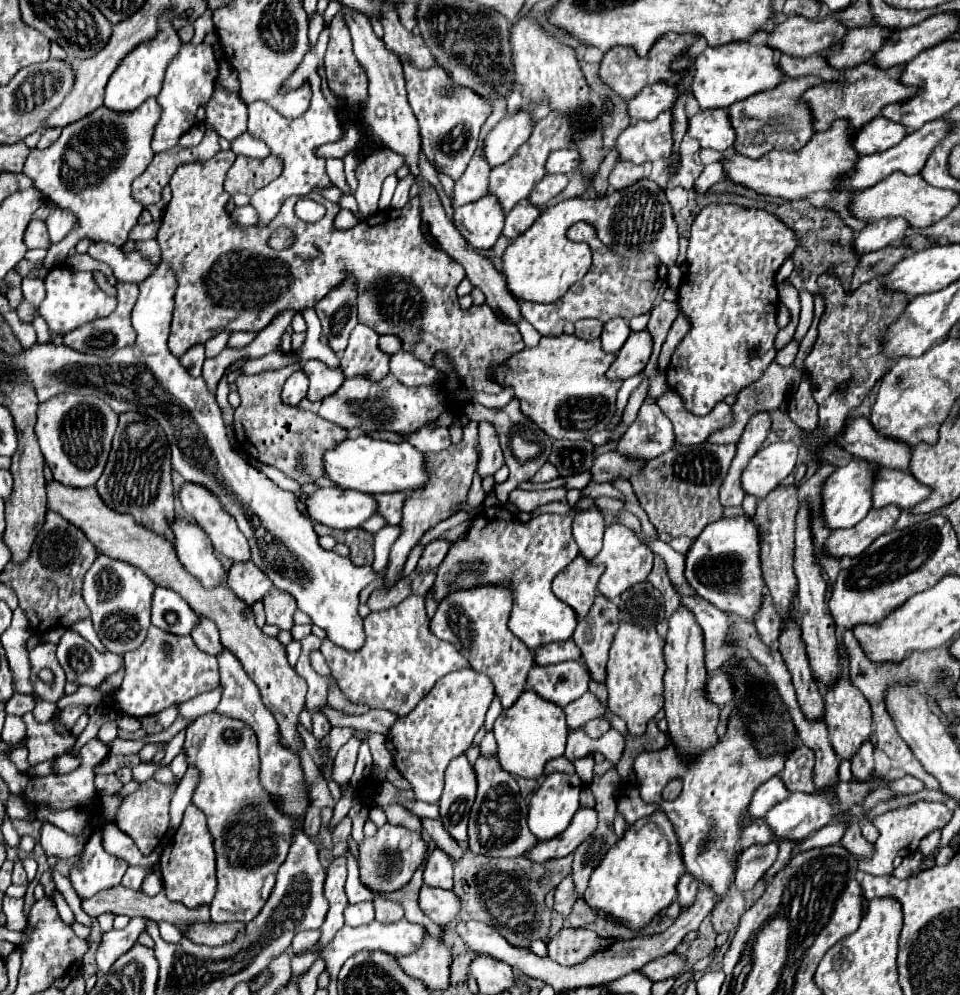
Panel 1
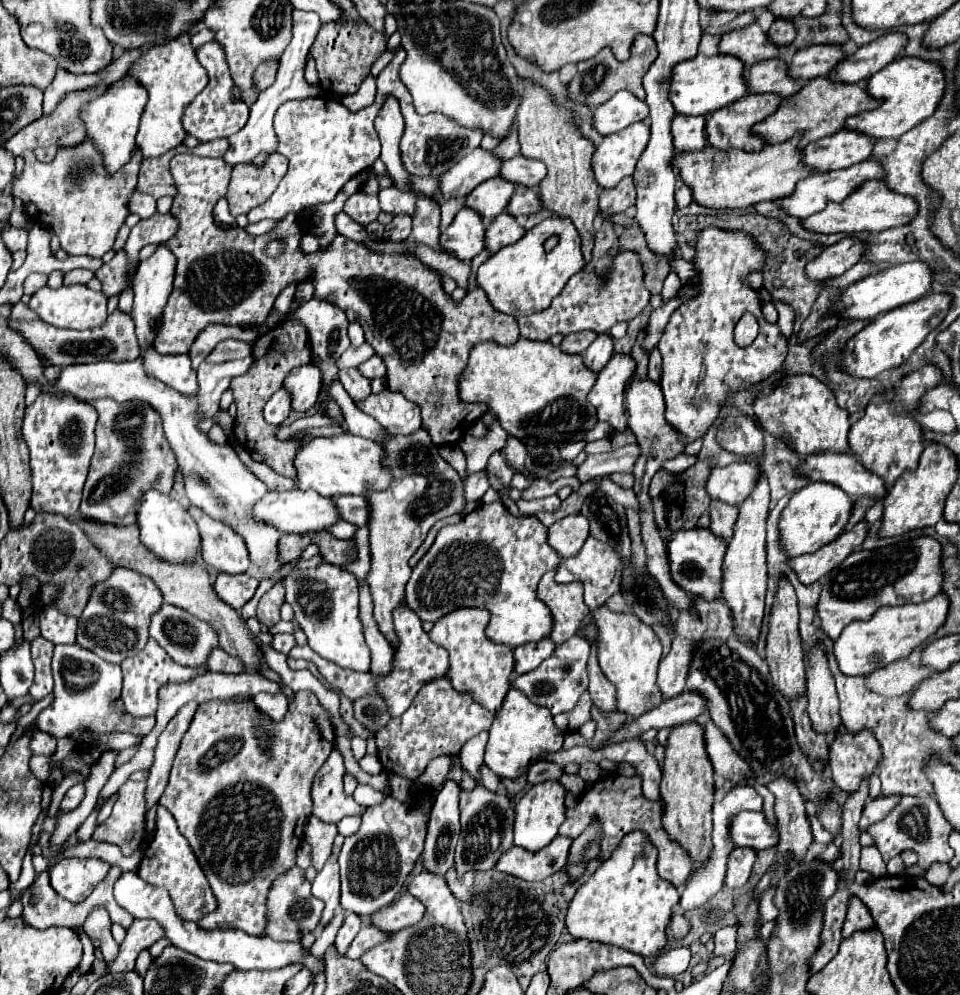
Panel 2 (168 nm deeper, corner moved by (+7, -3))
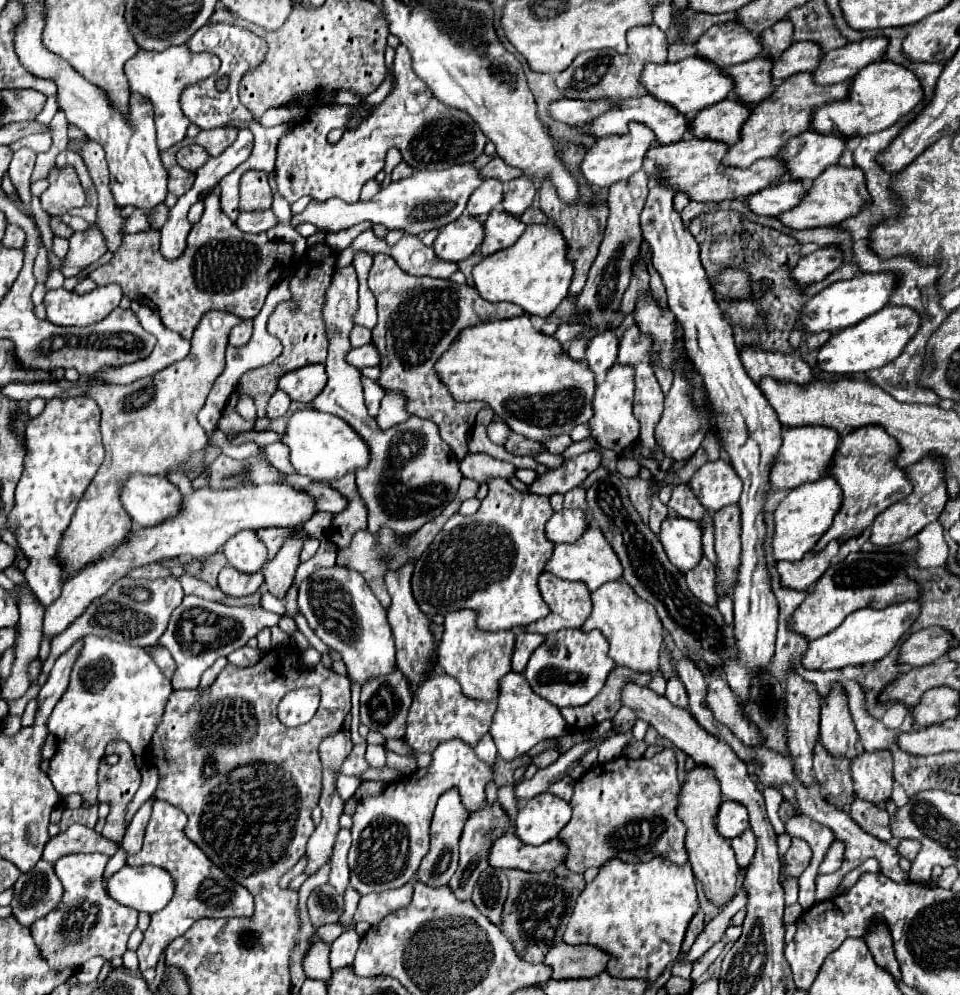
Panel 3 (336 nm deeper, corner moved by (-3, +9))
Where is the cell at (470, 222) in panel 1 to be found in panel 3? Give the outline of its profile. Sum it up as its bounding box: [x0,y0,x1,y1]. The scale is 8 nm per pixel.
[433,214,485,262]

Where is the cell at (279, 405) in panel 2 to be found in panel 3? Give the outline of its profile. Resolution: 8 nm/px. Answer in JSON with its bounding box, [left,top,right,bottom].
[267,390,291,418]

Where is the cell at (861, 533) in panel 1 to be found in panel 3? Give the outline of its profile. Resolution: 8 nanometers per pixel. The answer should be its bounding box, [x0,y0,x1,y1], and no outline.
[777,542,841,590]

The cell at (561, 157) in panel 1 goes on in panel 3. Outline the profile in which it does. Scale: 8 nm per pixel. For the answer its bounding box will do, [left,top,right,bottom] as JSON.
[481,156,523,182]

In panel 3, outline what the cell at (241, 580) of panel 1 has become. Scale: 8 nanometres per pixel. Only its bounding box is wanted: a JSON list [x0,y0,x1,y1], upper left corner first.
[219,566,263,598]

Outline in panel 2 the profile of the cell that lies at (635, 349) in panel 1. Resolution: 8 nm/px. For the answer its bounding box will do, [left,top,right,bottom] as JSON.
[587,354,635,432]

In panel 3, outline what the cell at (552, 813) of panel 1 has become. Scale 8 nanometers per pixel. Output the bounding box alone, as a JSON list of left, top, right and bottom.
[515,792,571,844]

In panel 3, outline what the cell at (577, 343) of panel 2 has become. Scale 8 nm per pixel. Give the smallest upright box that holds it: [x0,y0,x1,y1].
[567,338,589,360]

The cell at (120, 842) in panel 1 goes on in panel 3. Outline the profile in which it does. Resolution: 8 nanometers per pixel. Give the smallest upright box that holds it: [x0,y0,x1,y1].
[43,824,119,862]

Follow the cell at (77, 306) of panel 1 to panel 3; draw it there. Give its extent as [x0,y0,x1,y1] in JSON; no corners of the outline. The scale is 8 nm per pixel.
[45,286,121,326]

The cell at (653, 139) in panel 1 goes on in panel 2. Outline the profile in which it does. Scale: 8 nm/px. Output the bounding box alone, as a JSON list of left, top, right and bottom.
[591,122,649,188]

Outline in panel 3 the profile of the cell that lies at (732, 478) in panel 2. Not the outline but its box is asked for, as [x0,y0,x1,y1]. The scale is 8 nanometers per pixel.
[689,458,743,512]

